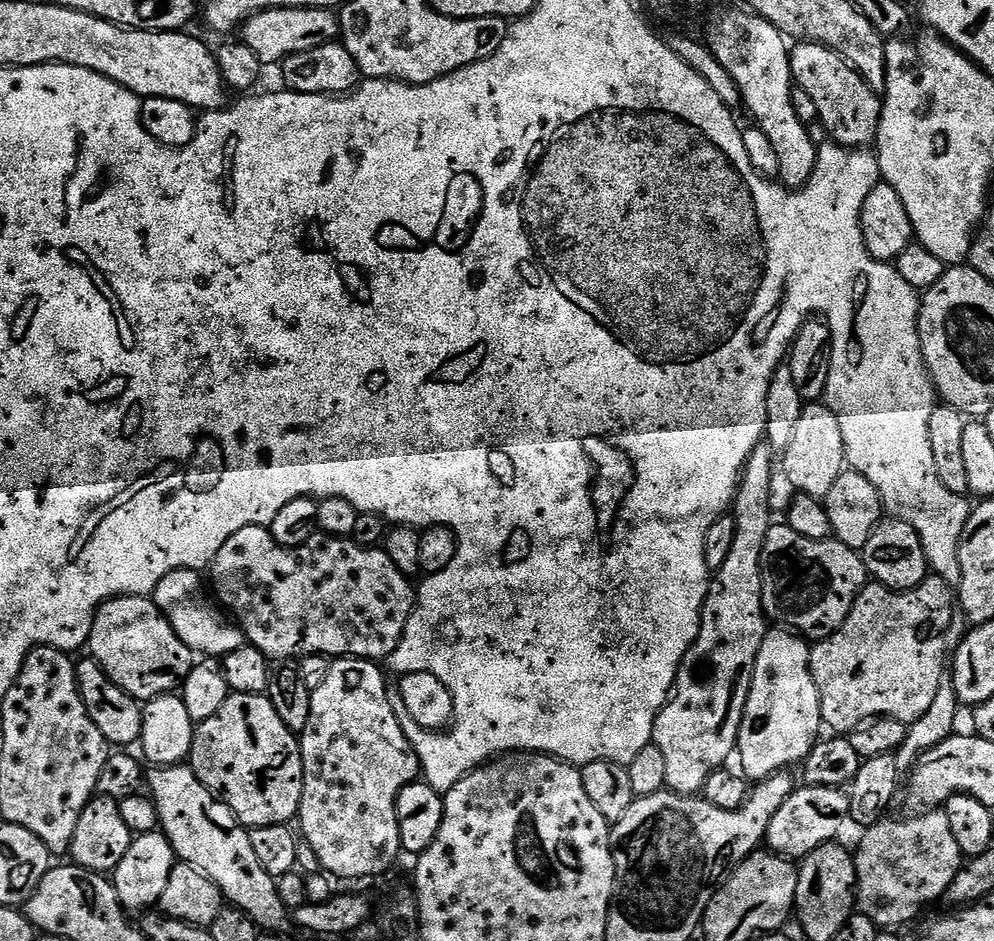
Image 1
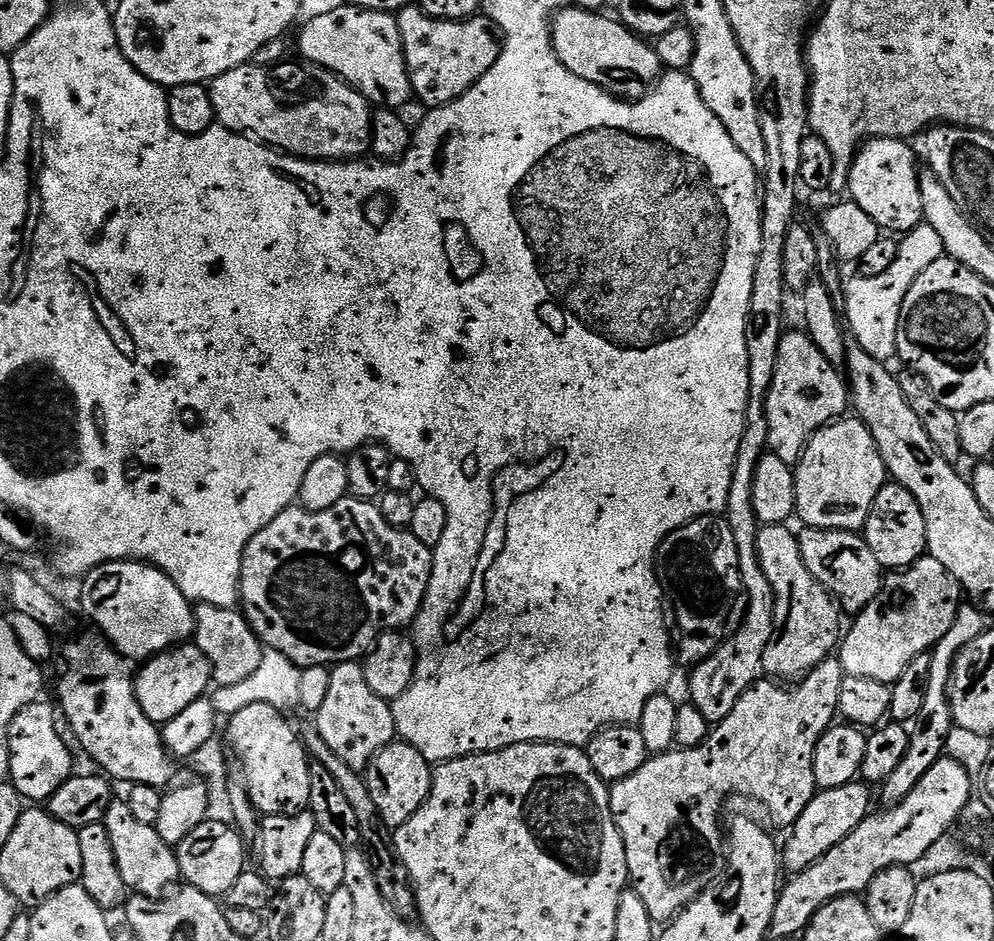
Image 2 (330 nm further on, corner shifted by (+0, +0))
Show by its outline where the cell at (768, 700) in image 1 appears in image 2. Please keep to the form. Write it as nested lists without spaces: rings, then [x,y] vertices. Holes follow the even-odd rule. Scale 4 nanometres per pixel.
[[[765,524],[761,527],[758,534],[758,542],[756,543],[756,553],[760,559],[760,568],[766,574],[766,578],[772,587],[772,633],[770,634],[770,642],[764,651],[764,667],[763,671],[772,678],[784,678],[780,676],[796,676],[792,678],[800,678],[809,672],[811,668],[816,666],[818,662],[829,659],[837,651],[838,645],[842,639],[842,627],[840,628],[841,609],[838,607],[837,601],[832,593],[826,591],[814,578],[814,574],[810,574],[810,570],[806,570],[806,562],[802,558],[802,550],[800,549],[800,541],[795,531],[791,532],[791,527],[783,524]]]

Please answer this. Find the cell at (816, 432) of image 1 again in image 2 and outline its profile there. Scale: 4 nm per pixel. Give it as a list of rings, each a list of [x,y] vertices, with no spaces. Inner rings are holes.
[[[803,330],[785,331],[778,346],[778,366],[766,398],[768,452],[793,466],[799,464],[804,447],[819,428],[825,428],[845,415],[850,408],[850,393],[837,365],[825,358],[822,350]]]

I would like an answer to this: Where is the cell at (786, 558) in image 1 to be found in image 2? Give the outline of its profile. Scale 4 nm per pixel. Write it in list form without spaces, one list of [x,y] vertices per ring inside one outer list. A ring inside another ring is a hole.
[[[804,526],[801,529],[798,532],[798,539],[802,550],[802,558],[806,562],[806,570],[810,570],[810,574],[814,574],[816,581],[826,591],[832,593],[833,597],[838,601],[839,607],[845,613],[855,614],[863,610],[870,602],[874,602],[874,598],[880,592],[882,569],[878,558],[874,558],[874,550],[870,550],[870,546],[864,540],[863,535],[856,532],[834,530],[833,528],[810,528]]]

